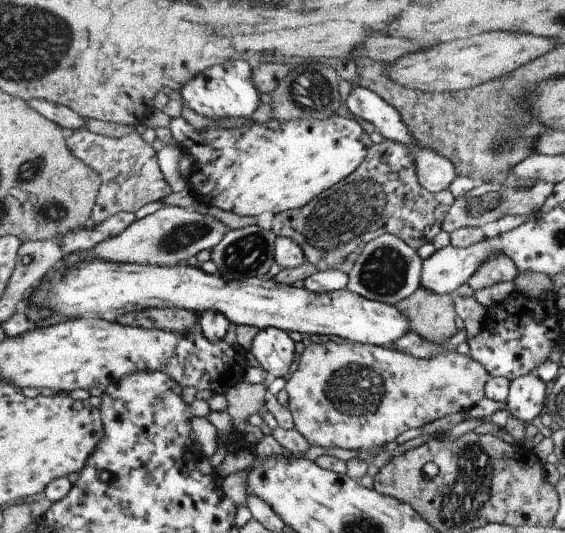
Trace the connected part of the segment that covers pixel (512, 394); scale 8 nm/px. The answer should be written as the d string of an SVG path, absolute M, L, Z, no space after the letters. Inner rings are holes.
M529 374L518 377L510 383L507 409L517 419L531 423L545 411L548 384Z

